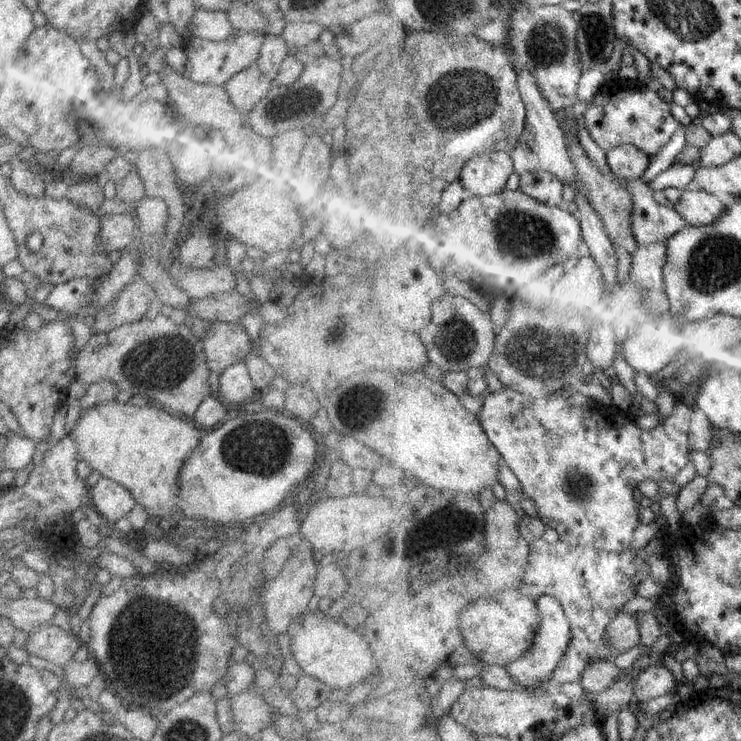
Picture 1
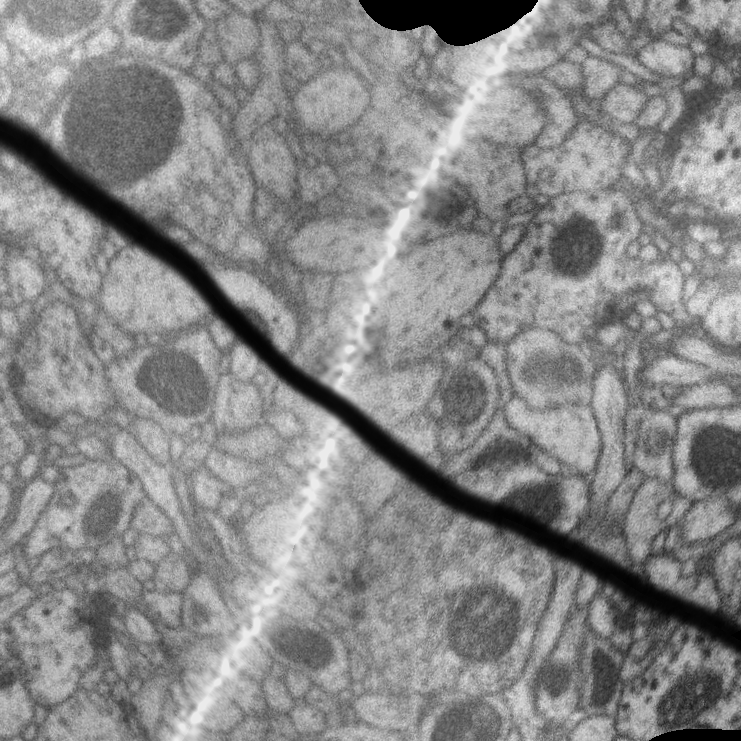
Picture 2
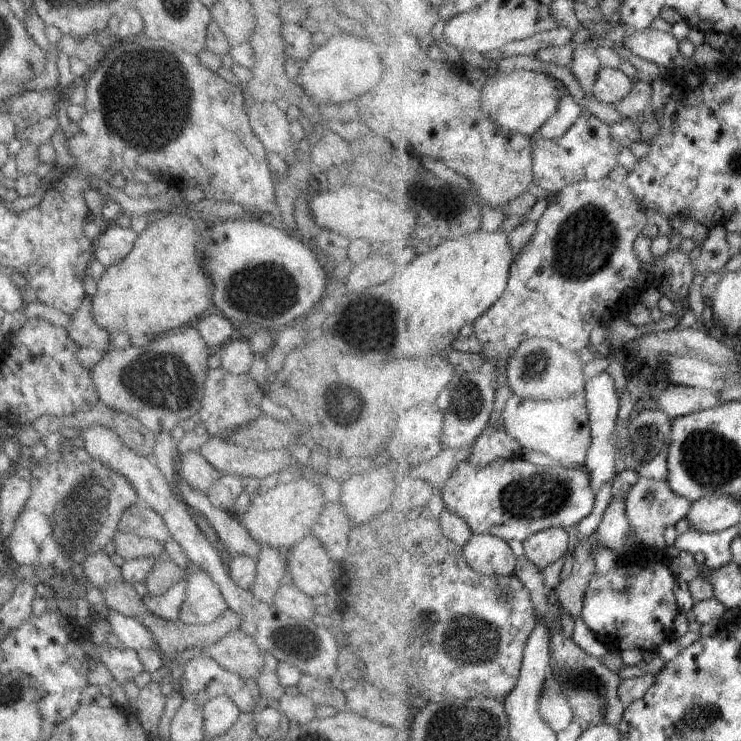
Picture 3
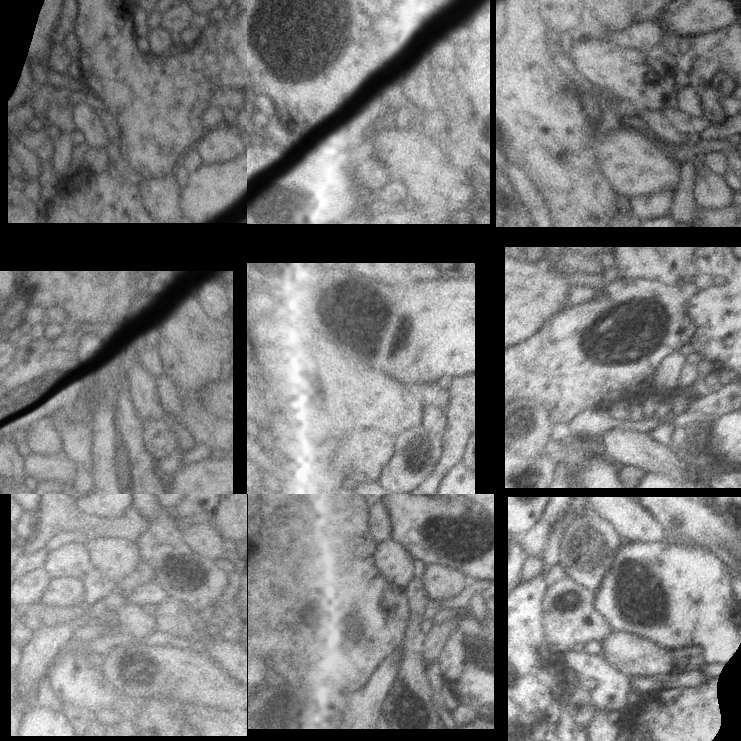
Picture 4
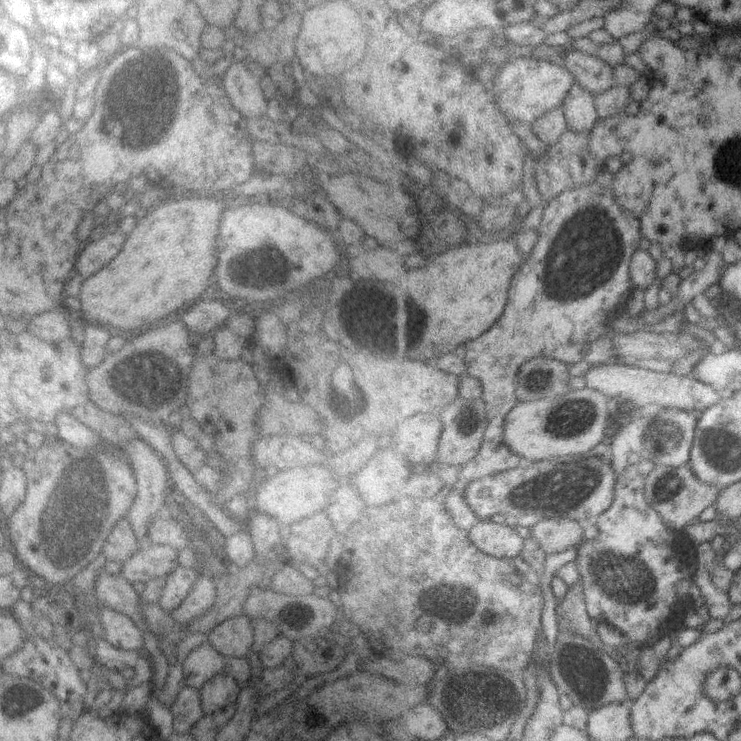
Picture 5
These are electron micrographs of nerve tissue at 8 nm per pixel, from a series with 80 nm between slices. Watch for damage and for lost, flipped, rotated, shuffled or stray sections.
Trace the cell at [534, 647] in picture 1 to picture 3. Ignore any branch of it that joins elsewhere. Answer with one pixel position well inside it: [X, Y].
[569, 112]

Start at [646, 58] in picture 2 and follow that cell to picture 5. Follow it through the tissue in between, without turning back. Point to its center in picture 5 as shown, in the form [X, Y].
[718, 143]

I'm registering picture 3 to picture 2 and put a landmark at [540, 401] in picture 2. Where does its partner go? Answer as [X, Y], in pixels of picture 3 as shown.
[536, 405]

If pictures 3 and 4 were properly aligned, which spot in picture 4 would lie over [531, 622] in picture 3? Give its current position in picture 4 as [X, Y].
[397, 639]

